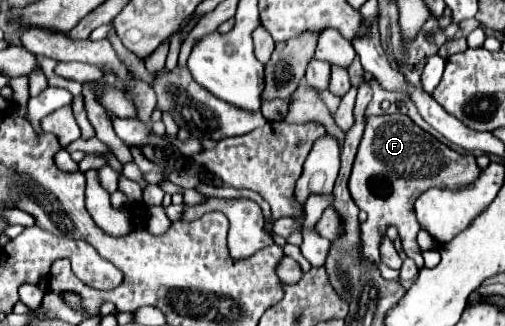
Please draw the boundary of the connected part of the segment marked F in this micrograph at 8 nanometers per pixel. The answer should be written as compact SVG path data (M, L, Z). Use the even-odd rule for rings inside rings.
M403 114L369 116L351 172L351 196L355 204L369 214L367 220L361 224L357 248L361 258L377 264L379 238L381 234L385 234L387 226L395 224L407 258L411 258L417 264L417 268L421 268L423 258L417 246L419 226L413 214L413 202L419 198L421 192L433 186L461 188L463 184L471 184L479 176L479 172L481 170L477 168L475 156L471 152L459 154L451 150L449 146L441 144L431 134L415 126L409 116Z

